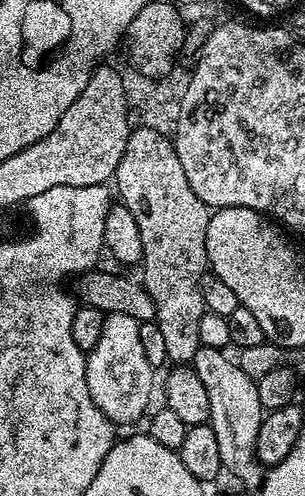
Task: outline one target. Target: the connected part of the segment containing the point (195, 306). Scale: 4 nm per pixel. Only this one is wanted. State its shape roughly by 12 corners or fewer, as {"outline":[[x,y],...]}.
{"outline":[[126,139],[114,184],[142,235],[142,284],[168,361],[206,312],[210,207],[175,144]]}

